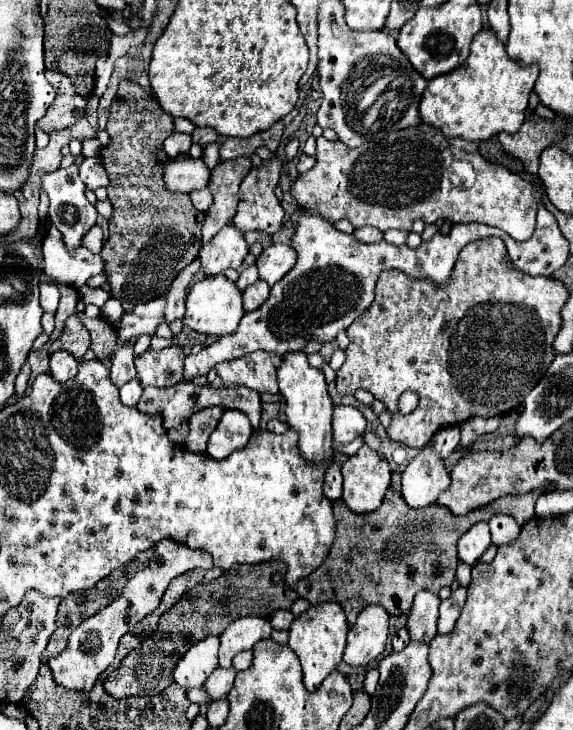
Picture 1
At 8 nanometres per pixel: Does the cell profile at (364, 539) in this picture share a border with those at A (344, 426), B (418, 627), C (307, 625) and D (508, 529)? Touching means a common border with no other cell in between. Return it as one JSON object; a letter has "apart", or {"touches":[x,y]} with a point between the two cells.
{"A":"apart","B":{"touches":[417,593]},"C":{"touches":[339,604]},"D":{"touches":[508,515]}}

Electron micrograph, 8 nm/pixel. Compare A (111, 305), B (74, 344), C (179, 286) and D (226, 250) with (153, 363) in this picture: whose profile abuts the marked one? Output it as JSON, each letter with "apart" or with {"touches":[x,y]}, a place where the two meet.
{"A":"apart","B":"apart","C":"apart","D":"apart"}

